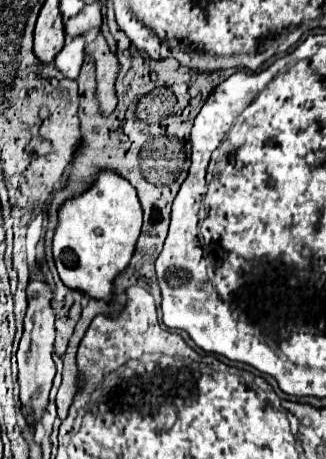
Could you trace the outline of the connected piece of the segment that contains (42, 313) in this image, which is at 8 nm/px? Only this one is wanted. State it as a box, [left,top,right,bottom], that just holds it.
[18,265,56,425]

